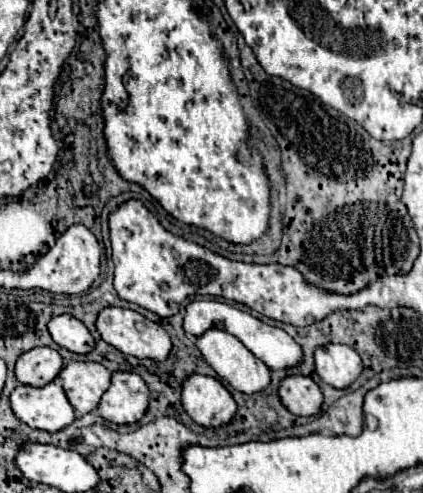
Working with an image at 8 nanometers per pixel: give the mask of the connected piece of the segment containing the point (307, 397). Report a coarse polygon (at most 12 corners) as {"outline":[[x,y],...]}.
{"outline":[[307,376],[279,386],[283,406],[295,416],[321,412],[323,394]]}

